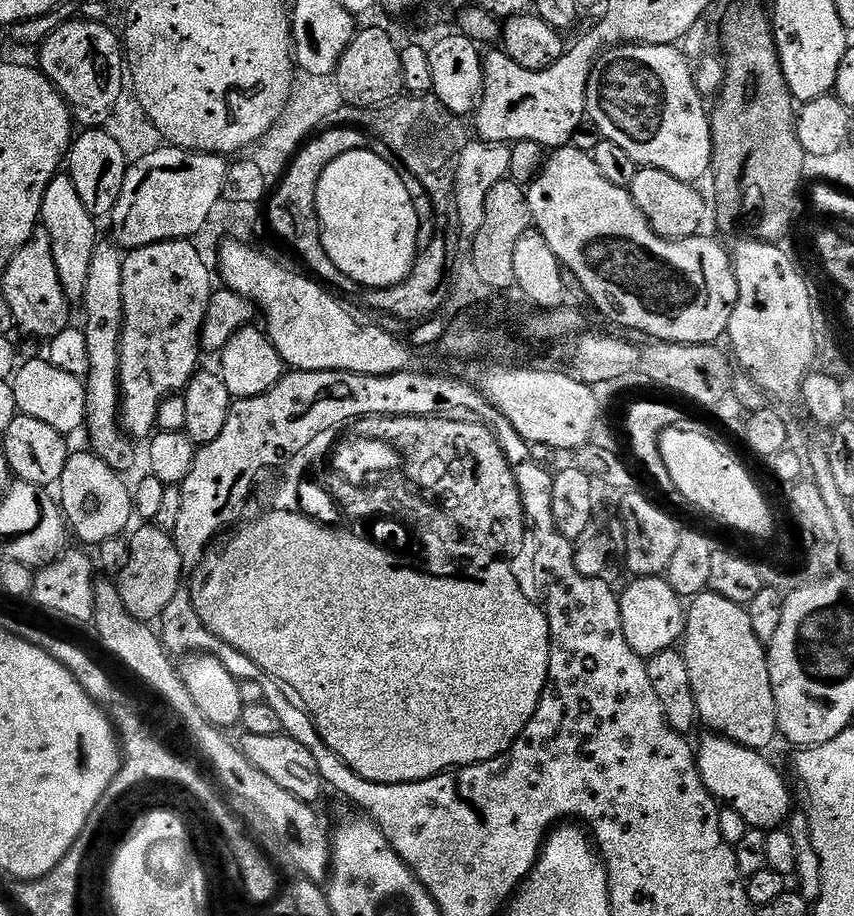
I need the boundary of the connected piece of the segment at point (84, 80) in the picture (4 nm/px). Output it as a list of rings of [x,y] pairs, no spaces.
[[[73,18],[58,26],[54,34],[50,34],[50,38],[46,38],[38,48],[40,71],[64,97],[64,101],[72,110],[73,121],[84,130],[104,128],[110,114],[116,109],[116,104],[126,92],[126,53],[122,47],[121,37],[117,33],[115,36],[108,27],[107,23]]]

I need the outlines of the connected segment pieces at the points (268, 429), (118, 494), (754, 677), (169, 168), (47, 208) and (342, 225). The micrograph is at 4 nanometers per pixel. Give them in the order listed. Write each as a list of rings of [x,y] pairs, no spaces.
[[[289,371],[266,394],[236,400],[228,411],[226,426],[214,442],[197,447],[194,466],[186,474],[182,490],[184,509],[178,513],[174,539],[185,573],[196,564],[196,552],[204,540],[240,512],[252,476],[258,476],[275,465],[287,452],[296,452],[320,428],[330,430],[347,420],[359,421],[377,411],[424,410],[426,415],[451,417],[459,408],[480,418],[486,401],[475,387],[459,384],[452,376],[435,376],[432,372],[395,372],[389,376],[356,376],[353,372]]]
[[[91,450],[85,452],[73,451],[69,455],[66,466],[62,470],[58,481],[58,503],[63,511],[65,521],[70,529],[71,535],[81,540],[79,543],[92,544],[98,546],[102,542],[106,542],[110,538],[121,535],[131,520],[134,520],[134,509],[132,506],[132,492],[130,488],[124,485],[125,477],[119,472],[115,472],[110,466],[106,466],[106,462],[102,462],[102,458],[98,458],[96,453]]]
[[[709,591],[699,592],[697,596],[691,597],[686,608],[682,651],[686,658],[686,670],[690,670],[690,686],[694,690],[699,723],[735,744],[768,750],[772,739],[777,739],[778,736],[776,703],[770,682],[766,645],[760,641],[758,634],[754,634],[747,607],[738,602],[730,602],[730,598],[722,598],[722,594]]]
[[[161,146],[135,161],[122,182],[122,194],[110,217],[111,243],[121,250],[150,246],[167,240],[188,240],[204,225],[214,204],[222,199],[229,161],[212,152],[188,152]]]
[[[57,174],[50,182],[50,186],[46,186],[39,223],[52,239],[54,266],[58,266],[58,278],[62,278],[62,290],[68,295],[69,301],[83,301],[86,274],[90,272],[90,257],[94,254],[98,243],[97,221],[90,214],[90,210],[82,206],[82,198],[78,198],[78,190],[74,190],[74,182],[66,174]]]
[[[371,147],[342,154],[322,174],[316,202],[321,244],[330,261],[363,289],[394,287],[411,274],[419,238],[411,194],[394,166]]]

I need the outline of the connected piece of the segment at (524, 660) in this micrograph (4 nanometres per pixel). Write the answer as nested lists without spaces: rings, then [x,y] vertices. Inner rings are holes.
[[[460,460],[458,468],[452,468],[452,476],[444,476],[444,482],[438,482],[438,492],[434,498],[428,500],[420,500],[420,502],[412,502],[408,508],[398,509],[396,511],[382,510],[376,512],[372,510],[367,513],[368,516],[368,532],[363,544],[360,541],[365,538],[359,535],[357,540],[352,540],[356,534],[355,531],[344,529],[343,526],[333,526],[331,524],[321,524],[318,520],[313,520],[311,515],[300,520],[300,524],[292,524],[292,528],[288,528],[288,532],[292,532],[292,536],[288,536],[288,532],[284,532],[284,552],[212,552],[209,557],[209,565],[204,577],[193,577],[190,582],[192,590],[192,601],[194,602],[195,612],[202,619],[202,622],[214,634],[218,634],[218,638],[222,638],[222,642],[226,642],[230,646],[234,646],[234,650],[238,650],[242,654],[246,654],[246,658],[250,658],[250,662],[258,662],[258,666],[262,666],[262,670],[266,670],[266,674],[270,674],[274,678],[278,678],[278,682],[284,685],[295,699],[304,705],[306,711],[312,716],[313,722],[316,723],[318,734],[322,738],[322,742],[326,742],[326,746],[330,746],[330,750],[334,750],[342,758],[342,762],[346,762],[346,766],[350,766],[350,770],[354,770],[354,774],[358,774],[362,778],[366,778],[370,782],[378,782],[379,784],[391,784],[393,782],[407,782],[409,780],[429,780],[432,776],[439,776],[442,772],[451,772],[457,768],[467,768],[469,764],[481,764],[490,758],[490,754],[499,754],[508,749],[520,737],[524,727],[529,724],[533,716],[536,715],[540,699],[544,693],[544,687],[548,681],[548,613],[545,605],[532,604],[532,600],[524,592],[512,592],[512,588],[508,584],[504,584],[504,576],[499,570],[508,574],[512,570],[512,564],[502,557],[512,558],[519,554],[524,548],[524,521],[526,520],[526,496],[523,491],[518,494],[518,512],[504,512],[496,500],[488,500],[482,494],[482,488],[478,482],[472,482],[472,470],[470,466],[462,466],[466,464],[466,460]],[[481,564],[488,574],[493,574],[493,588],[488,589],[486,585],[479,584],[476,580],[460,580],[457,584],[444,584],[448,580],[448,576],[455,574],[459,568],[476,568]]]

